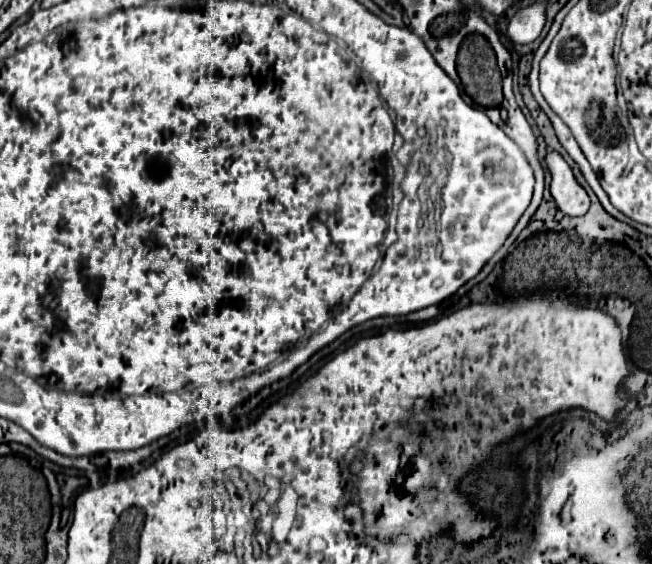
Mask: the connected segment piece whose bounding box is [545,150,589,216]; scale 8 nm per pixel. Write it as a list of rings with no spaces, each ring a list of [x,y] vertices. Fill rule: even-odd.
[[[547,150],[545,162],[551,172],[551,196],[555,198],[557,208],[567,216],[585,214],[589,210],[589,196],[575,180],[571,166],[553,150]]]

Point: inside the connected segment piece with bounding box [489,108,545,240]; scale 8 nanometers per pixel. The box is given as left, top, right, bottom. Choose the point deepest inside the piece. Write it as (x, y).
(515, 126)

